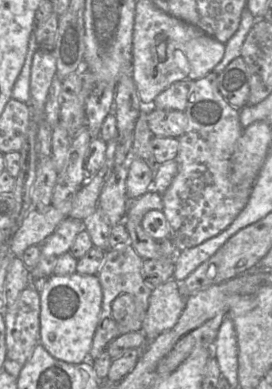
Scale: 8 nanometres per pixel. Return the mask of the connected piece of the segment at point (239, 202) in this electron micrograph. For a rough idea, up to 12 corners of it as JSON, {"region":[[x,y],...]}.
{"region":[[211,71],[184,110],[162,195],[179,251],[225,230],[252,190],[230,182],[238,109]]}

